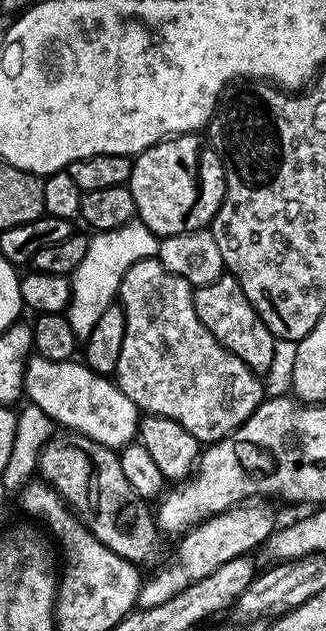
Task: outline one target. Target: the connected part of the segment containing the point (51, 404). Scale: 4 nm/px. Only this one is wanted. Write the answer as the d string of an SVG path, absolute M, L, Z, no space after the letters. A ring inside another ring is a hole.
M39 356L29 358L24 369L23 393L57 427L65 426L76 434L84 434L97 447L109 446L112 452L133 445L140 429L140 407L121 392L111 377L94 373L83 361L55 362Z

